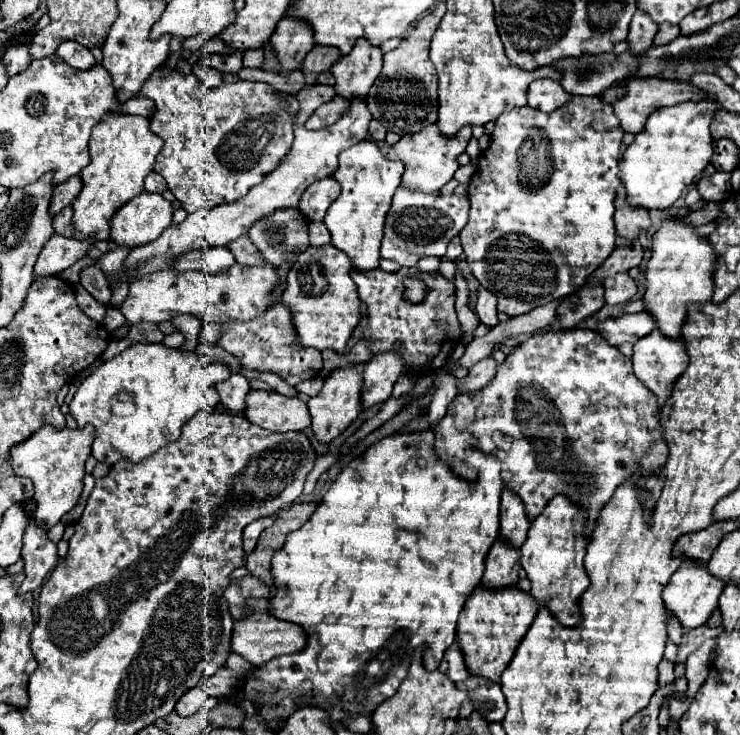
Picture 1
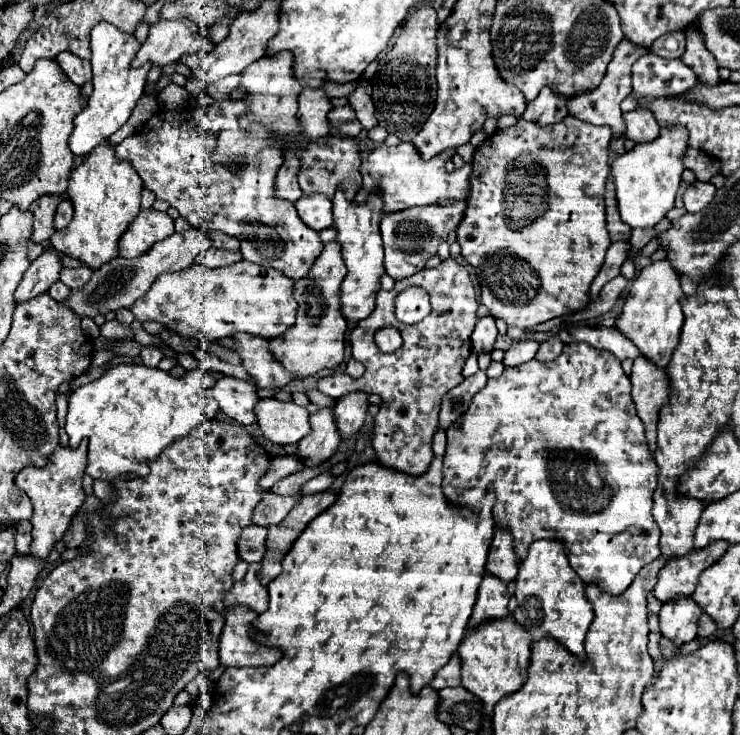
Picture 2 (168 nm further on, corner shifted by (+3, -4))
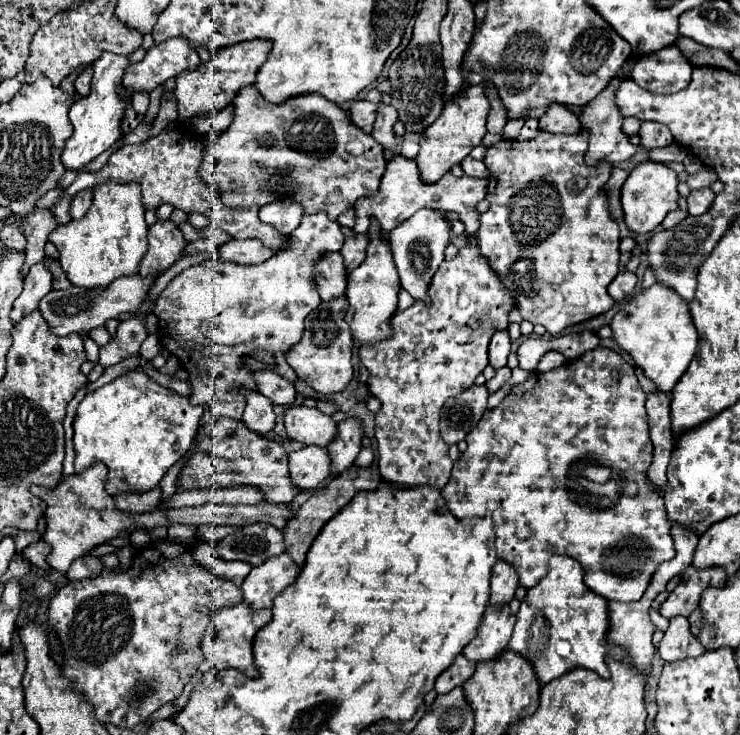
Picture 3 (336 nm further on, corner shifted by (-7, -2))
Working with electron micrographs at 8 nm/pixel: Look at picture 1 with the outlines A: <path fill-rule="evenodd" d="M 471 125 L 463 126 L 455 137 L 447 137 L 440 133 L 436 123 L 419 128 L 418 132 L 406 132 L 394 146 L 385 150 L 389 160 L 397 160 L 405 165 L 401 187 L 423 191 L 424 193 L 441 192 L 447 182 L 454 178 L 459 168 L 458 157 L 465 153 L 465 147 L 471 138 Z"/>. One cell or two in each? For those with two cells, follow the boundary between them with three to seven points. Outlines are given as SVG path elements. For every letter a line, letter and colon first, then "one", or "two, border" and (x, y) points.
A: one

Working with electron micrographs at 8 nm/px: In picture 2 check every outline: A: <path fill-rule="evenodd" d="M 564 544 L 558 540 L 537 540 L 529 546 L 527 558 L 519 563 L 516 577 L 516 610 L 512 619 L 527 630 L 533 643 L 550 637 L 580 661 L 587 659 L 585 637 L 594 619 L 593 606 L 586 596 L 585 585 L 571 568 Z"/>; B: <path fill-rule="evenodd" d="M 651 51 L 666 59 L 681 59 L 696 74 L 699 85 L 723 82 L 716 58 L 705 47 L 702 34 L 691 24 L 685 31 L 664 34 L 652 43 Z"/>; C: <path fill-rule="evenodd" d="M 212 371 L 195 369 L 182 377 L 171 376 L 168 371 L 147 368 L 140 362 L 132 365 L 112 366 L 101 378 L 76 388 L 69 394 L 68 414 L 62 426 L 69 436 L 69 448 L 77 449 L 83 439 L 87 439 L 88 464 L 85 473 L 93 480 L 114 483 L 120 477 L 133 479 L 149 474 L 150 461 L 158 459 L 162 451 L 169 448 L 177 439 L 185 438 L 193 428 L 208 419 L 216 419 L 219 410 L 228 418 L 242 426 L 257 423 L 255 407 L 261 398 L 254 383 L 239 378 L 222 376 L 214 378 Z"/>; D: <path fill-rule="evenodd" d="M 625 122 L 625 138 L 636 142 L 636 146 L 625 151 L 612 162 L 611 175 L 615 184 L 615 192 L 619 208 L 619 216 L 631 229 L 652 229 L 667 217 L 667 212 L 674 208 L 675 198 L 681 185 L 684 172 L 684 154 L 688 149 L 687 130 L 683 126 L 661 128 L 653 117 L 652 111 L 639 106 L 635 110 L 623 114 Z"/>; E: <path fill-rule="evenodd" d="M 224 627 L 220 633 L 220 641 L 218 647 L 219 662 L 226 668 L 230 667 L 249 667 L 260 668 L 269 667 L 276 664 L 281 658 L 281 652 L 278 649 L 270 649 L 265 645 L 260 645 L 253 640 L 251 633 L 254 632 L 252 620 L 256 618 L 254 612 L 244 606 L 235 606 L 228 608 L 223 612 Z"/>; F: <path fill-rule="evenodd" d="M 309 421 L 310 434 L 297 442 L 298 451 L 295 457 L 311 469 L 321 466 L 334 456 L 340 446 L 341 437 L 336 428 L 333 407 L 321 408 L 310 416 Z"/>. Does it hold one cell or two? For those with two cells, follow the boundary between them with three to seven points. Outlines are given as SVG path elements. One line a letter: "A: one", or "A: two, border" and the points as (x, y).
A: one
B: two, border (683, 31), (685, 45), (681, 59)
C: two, border (216, 380), (203, 391), (216, 403), (219, 409)
D: two, border (661, 128), (659, 134), (653, 140), (636, 145)
E: one
F: one

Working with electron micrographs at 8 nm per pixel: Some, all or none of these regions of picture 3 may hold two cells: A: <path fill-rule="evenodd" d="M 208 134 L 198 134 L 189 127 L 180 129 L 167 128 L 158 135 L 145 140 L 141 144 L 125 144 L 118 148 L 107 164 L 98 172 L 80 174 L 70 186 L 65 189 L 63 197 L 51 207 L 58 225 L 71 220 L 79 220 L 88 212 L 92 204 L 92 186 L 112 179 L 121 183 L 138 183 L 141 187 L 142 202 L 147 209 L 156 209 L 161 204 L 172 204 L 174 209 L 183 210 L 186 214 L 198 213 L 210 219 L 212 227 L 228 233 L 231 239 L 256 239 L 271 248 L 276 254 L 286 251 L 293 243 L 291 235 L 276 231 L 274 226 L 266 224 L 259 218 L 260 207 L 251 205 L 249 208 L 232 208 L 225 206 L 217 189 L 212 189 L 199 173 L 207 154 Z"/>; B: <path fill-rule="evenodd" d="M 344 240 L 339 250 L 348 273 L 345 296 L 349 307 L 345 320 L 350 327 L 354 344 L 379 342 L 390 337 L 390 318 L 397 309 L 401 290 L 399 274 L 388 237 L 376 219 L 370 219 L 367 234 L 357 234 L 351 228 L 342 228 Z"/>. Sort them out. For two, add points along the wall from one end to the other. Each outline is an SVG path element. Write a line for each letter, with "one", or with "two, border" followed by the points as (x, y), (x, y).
A: two, border (90, 189), (81, 189), (69, 201), (68, 212), (71, 219)
B: two, border (367, 234), (365, 256), (359, 265), (348, 273)

